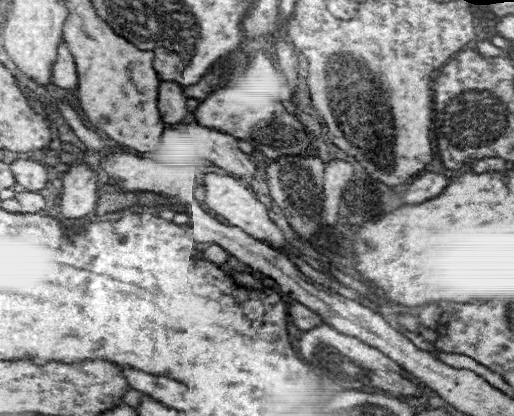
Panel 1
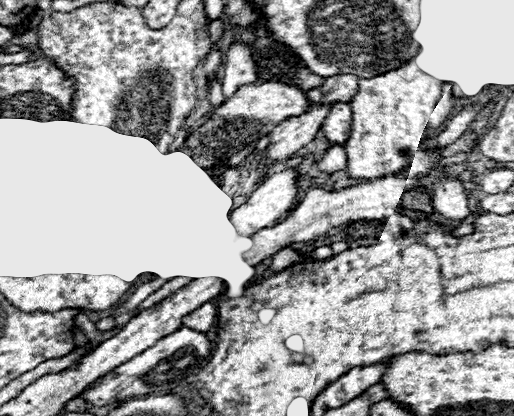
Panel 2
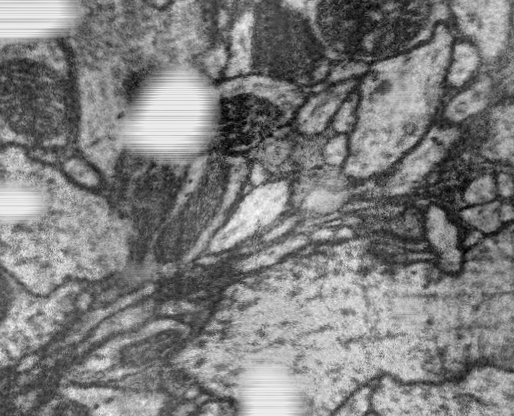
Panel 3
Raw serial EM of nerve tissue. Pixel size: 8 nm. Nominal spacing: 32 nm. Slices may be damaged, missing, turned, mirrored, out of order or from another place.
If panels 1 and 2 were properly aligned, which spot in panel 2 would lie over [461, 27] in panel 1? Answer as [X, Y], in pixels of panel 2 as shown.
[48, 37]

